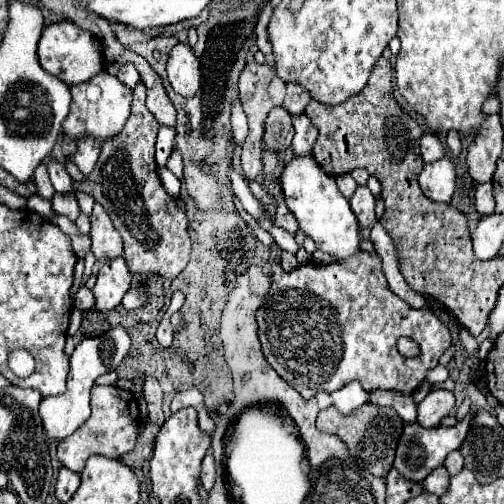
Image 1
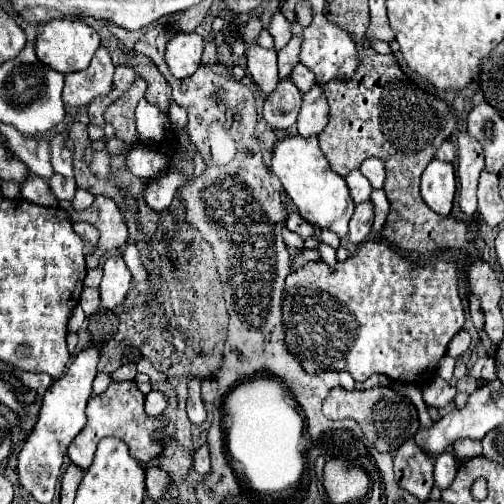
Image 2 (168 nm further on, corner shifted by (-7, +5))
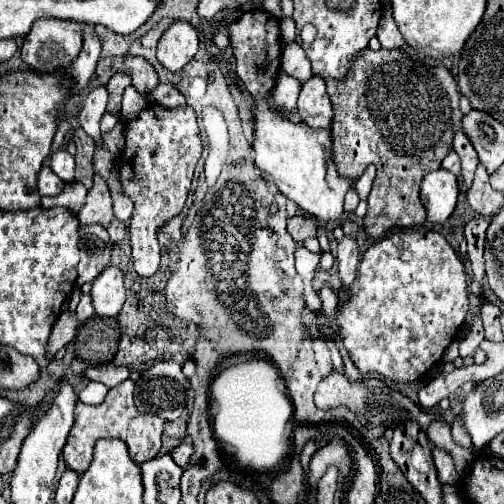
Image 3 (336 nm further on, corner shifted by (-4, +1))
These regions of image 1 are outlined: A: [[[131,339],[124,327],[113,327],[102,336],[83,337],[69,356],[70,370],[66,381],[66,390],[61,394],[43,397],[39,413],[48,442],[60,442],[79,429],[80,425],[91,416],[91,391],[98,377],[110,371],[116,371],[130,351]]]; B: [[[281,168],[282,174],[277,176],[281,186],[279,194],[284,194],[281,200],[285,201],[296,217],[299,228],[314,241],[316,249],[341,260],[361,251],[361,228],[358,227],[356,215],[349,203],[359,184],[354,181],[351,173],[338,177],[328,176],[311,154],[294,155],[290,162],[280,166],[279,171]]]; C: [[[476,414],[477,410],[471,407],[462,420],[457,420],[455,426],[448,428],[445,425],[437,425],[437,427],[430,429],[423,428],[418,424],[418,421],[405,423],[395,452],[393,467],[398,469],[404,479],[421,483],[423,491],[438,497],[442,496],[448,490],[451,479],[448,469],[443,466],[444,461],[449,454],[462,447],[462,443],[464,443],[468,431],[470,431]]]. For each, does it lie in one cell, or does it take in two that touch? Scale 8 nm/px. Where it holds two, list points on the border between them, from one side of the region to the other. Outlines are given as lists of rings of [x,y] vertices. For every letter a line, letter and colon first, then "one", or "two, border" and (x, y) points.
A: one
B: two, border (335, 177), (335, 184), (348, 201)
C: two, border (442, 466), (436, 467), (420, 482)

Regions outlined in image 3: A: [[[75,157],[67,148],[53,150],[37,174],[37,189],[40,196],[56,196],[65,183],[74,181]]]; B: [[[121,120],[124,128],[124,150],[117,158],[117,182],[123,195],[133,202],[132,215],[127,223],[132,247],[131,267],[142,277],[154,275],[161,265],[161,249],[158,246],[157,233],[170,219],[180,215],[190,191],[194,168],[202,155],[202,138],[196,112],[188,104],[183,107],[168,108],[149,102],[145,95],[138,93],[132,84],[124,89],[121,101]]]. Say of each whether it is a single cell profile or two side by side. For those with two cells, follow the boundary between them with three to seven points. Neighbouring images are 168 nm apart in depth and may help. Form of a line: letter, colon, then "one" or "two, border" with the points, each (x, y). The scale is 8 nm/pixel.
A: two, border (46, 160), (50, 168), (65, 182)
B: two, border (149, 102), (130, 120), (124, 123)

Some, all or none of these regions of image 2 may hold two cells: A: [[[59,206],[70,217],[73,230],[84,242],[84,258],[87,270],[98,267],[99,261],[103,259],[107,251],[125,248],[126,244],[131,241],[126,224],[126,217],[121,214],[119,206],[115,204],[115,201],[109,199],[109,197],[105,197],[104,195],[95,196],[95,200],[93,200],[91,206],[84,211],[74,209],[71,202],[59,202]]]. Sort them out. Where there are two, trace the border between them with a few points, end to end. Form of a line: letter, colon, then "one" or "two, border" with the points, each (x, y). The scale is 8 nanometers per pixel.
A: two, border (73, 224), (78, 221), (89, 222), (98, 230), (98, 239), (94, 249), (84, 256)

